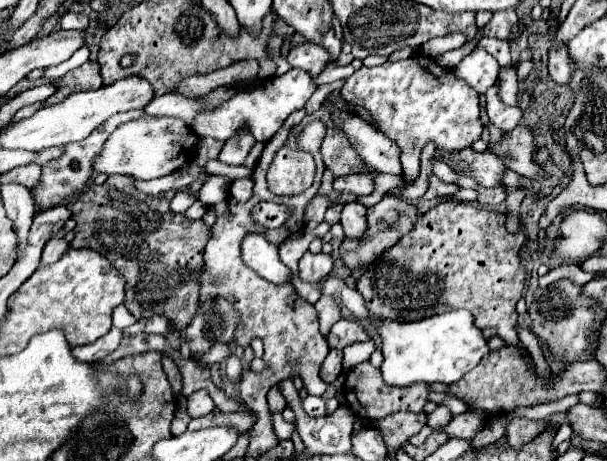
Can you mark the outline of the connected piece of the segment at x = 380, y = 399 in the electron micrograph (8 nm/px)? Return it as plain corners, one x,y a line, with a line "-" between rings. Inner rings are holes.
362,362
356,368
352,368
346,374
346,382
344,382
344,390
346,390
346,400
350,410
366,420
380,420
388,414
394,412
424,412
424,404
428,402
428,394
430,392
448,392
450,386
448,384
424,384
424,382
416,382
404,388
398,386
388,386
382,382
380,370
374,368
370,362

